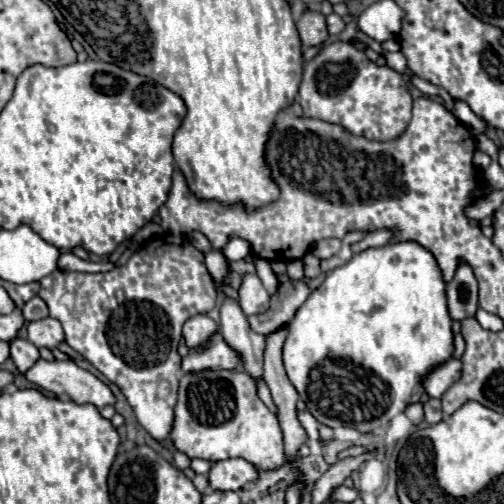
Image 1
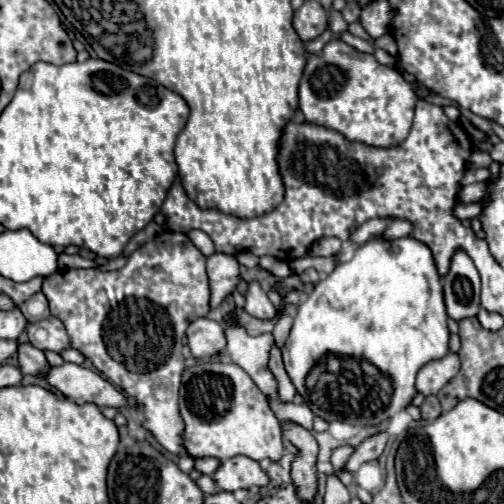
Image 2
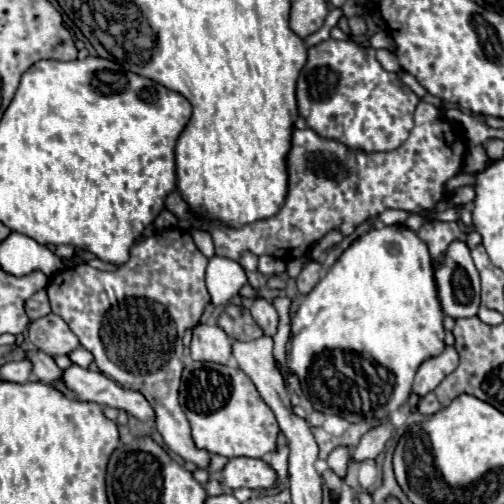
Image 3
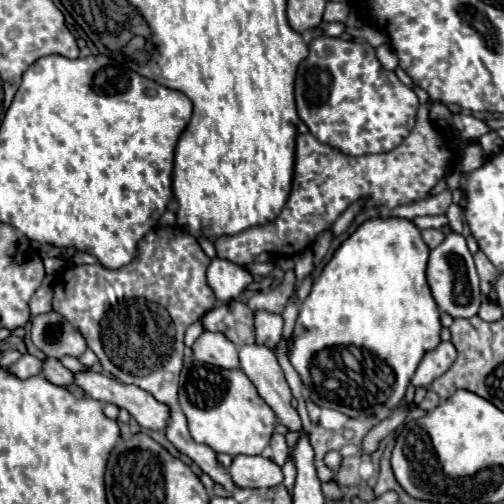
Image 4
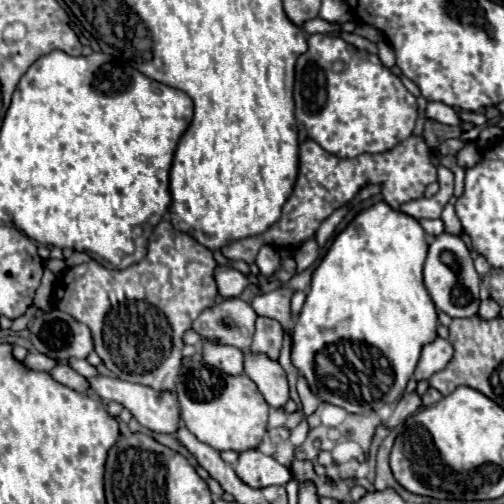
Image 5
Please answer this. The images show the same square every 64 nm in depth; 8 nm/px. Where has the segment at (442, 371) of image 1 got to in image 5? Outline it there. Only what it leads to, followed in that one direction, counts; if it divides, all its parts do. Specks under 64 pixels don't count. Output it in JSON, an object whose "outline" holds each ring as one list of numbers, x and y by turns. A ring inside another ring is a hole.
{"outline":[[436,338,432,344,426,344,422,348,422,356,420,356,420,362,416,366,416,372,414,372,414,380,420,382,420,380,430,380,432,374,444,370,448,366,448,362,452,360,454,356,454,348,448,340,442,340,442,338]]}

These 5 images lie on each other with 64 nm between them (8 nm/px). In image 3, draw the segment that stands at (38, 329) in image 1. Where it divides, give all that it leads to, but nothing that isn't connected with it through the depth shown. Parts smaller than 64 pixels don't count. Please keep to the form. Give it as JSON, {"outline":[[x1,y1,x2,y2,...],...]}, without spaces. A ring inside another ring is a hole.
{"outline":[[48,314,48,316,32,322,28,326,28,330,30,330,30,342,38,350,42,350,50,356,68,354,80,346,76,336,70,332,68,324,64,324,64,320,60,320,60,316,56,316,56,314]]}

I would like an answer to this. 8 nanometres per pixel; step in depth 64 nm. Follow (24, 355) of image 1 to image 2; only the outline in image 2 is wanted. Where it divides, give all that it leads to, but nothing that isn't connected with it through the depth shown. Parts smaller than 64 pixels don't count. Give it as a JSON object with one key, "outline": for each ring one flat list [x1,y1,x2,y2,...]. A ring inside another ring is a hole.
{"outline":[[18,344,18,366,26,376,44,374,50,368,44,358,44,352,38,348,32,348,32,344]]}

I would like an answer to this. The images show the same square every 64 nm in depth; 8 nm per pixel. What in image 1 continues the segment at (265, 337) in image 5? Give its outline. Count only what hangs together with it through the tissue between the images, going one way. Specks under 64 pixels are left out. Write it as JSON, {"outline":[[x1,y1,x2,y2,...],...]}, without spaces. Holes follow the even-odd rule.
{"outline":[[244,274,238,296,240,296,240,306,246,316,268,310,270,294,266,292,266,288,262,286,262,282,256,274]]}

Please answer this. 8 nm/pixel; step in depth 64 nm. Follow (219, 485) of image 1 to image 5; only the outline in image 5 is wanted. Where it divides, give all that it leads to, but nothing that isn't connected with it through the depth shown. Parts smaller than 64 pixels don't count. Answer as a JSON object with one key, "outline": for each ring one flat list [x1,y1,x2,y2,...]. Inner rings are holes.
{"outline":[[260,450,242,452,234,472,244,484,252,488,285,485,290,478,290,472,278,460,262,454]]}

